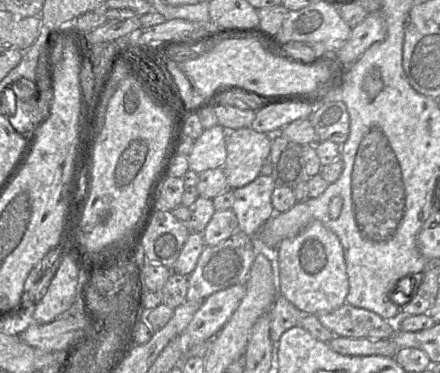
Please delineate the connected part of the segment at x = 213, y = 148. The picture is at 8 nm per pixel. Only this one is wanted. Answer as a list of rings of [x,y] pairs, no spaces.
[[[219,124],[205,129],[201,136],[194,140],[192,150],[188,155],[189,170],[199,174],[208,169],[223,168],[227,158],[227,135],[228,131]]]

